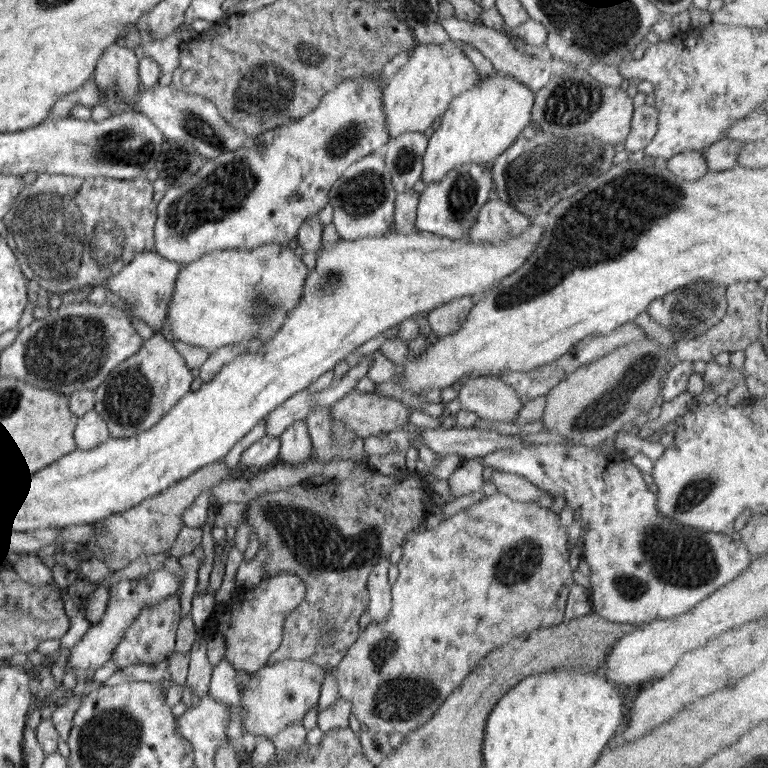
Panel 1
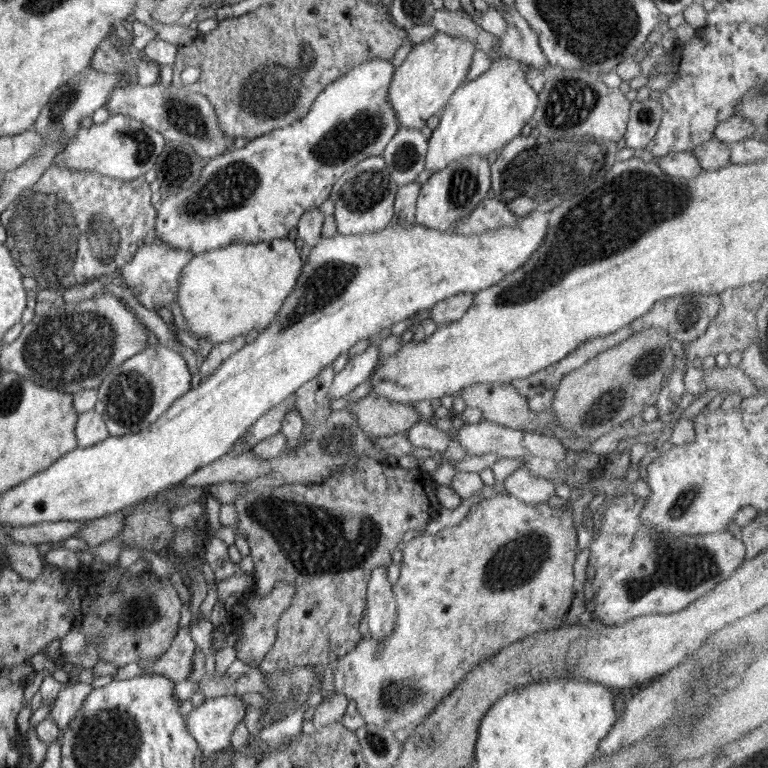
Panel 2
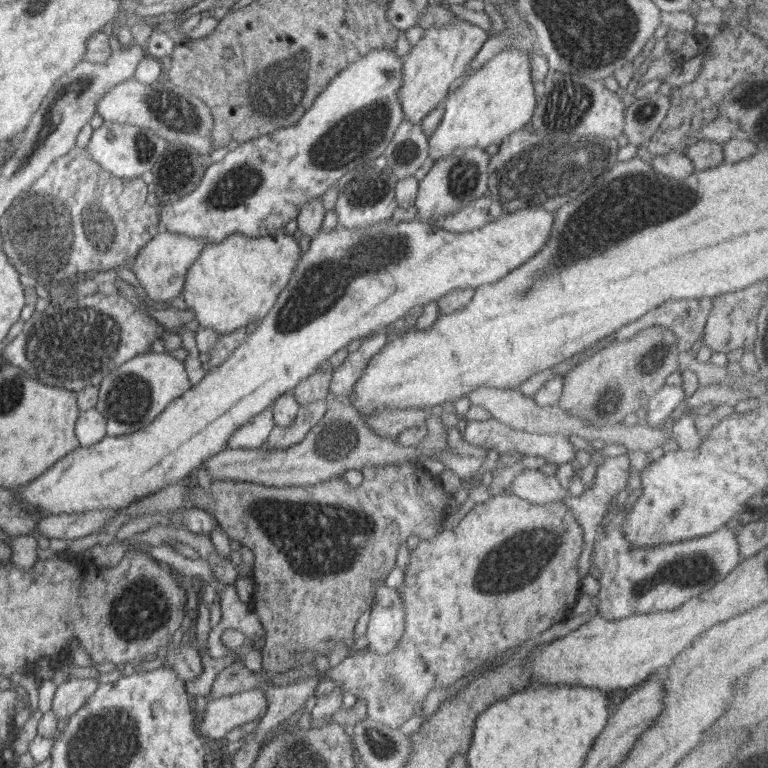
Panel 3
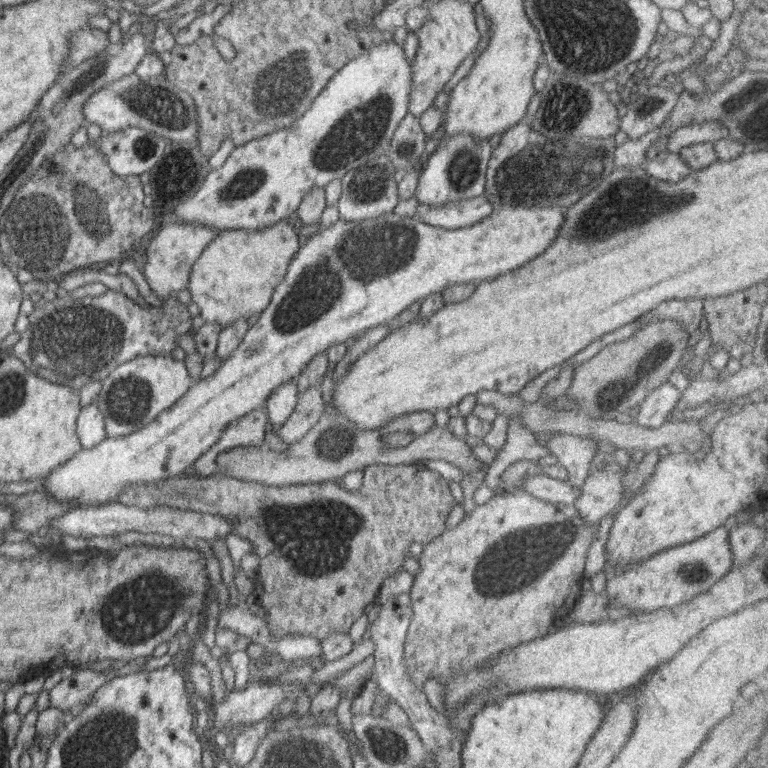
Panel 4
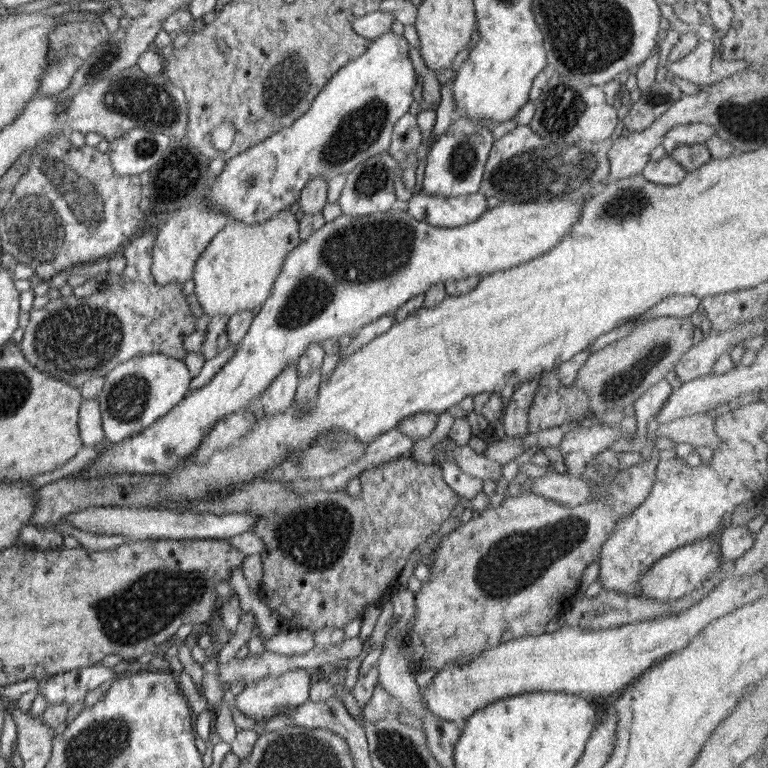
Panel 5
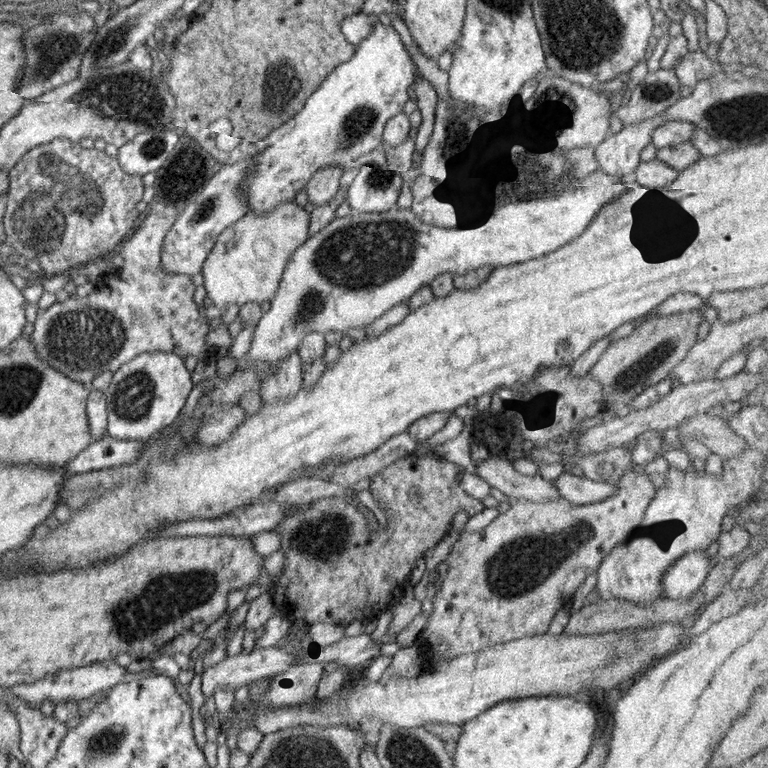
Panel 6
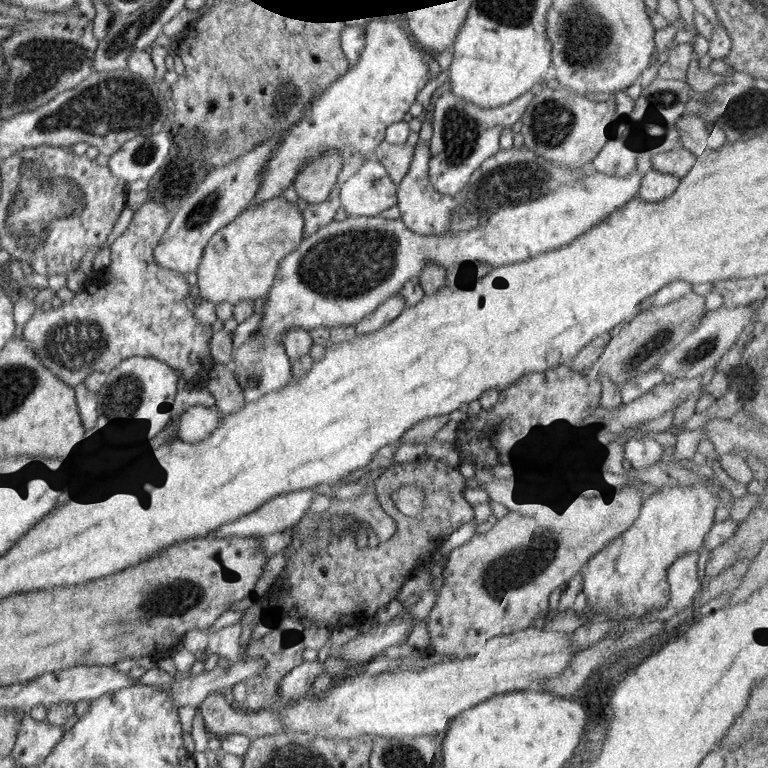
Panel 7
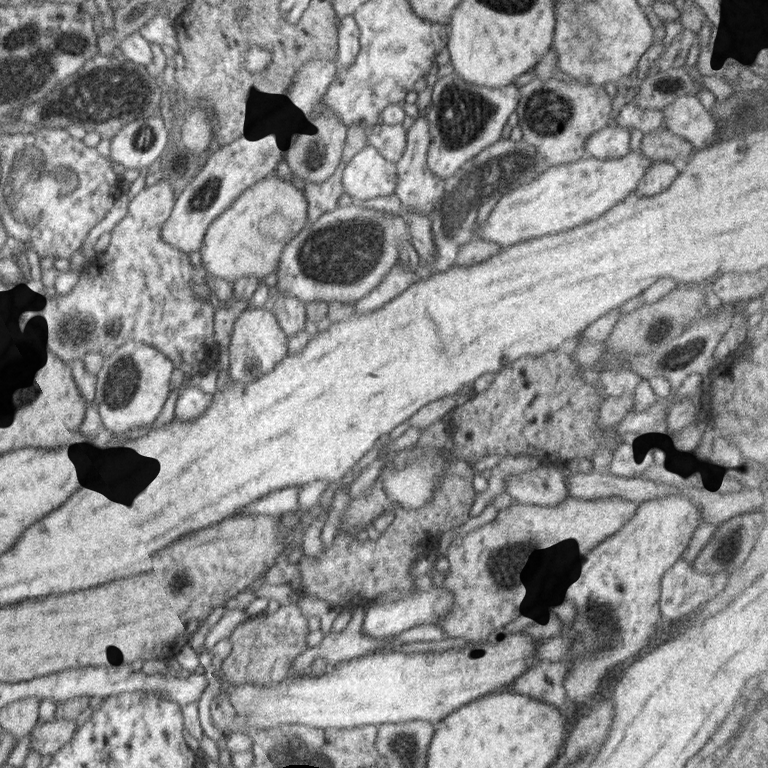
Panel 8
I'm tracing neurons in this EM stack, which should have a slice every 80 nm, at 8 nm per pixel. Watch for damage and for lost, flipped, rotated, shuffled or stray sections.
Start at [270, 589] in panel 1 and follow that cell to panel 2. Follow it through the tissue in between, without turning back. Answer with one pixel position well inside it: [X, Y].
[258, 636]

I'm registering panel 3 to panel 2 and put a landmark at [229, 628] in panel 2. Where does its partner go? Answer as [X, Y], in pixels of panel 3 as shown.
[229, 628]

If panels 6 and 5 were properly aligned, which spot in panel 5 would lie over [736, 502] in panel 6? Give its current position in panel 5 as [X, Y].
[730, 501]

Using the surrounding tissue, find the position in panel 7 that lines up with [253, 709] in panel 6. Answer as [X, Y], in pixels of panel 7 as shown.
[244, 715]

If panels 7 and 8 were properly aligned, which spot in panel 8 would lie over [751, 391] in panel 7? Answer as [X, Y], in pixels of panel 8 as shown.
[744, 391]

